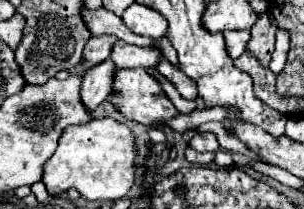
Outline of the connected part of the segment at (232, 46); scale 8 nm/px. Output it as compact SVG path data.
M229 30L223 36L225 36L225 42L227 42L229 56L237 58L237 56L241 56L241 52L245 52L249 38L251 38L251 32L249 30Z

